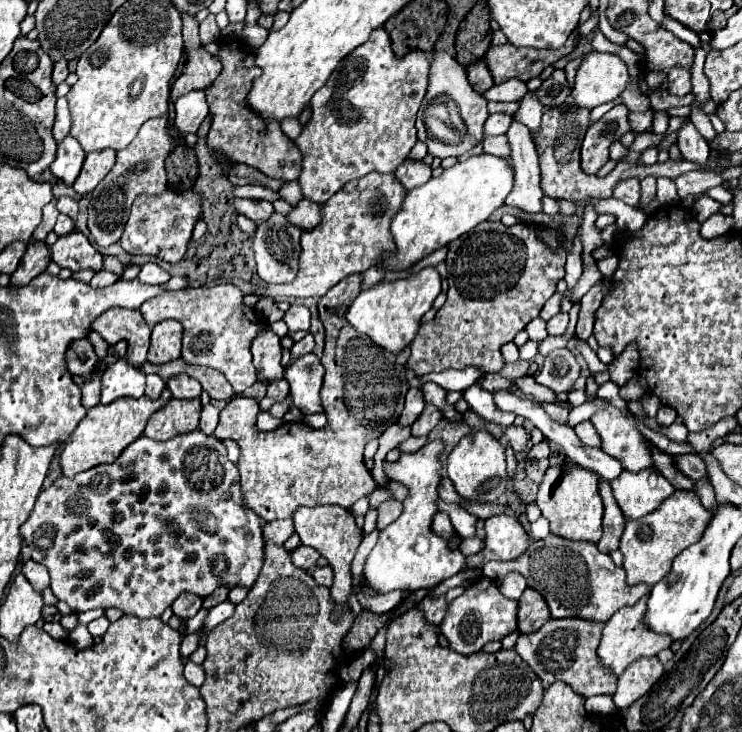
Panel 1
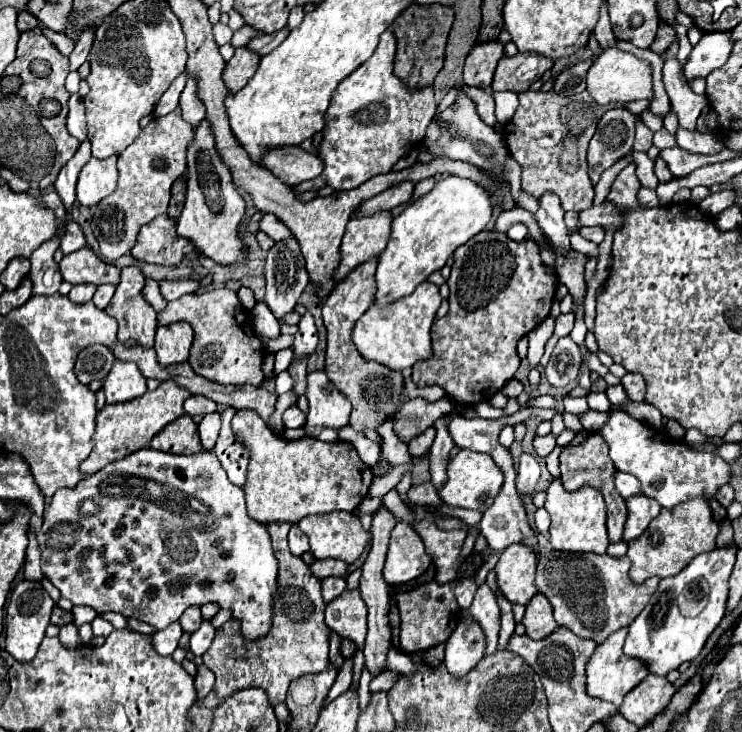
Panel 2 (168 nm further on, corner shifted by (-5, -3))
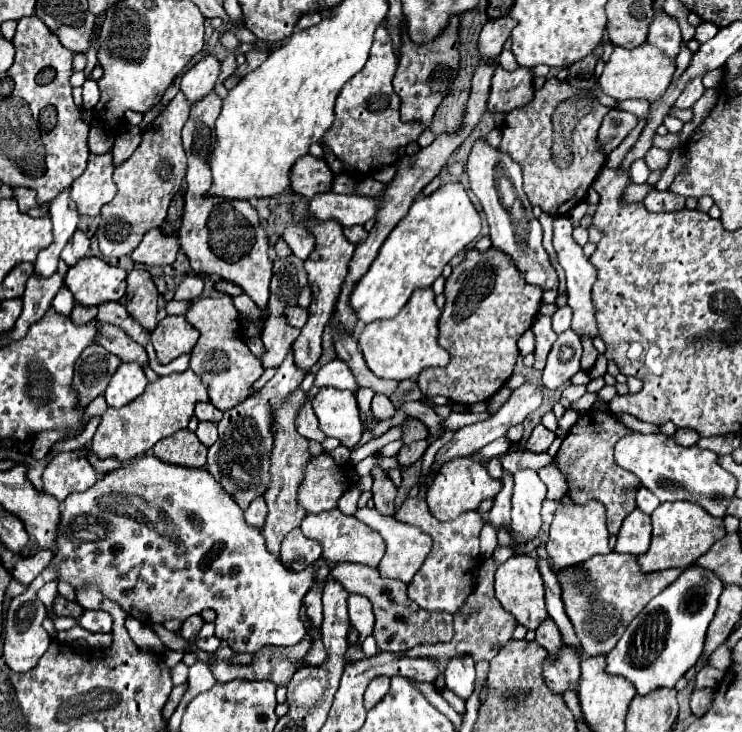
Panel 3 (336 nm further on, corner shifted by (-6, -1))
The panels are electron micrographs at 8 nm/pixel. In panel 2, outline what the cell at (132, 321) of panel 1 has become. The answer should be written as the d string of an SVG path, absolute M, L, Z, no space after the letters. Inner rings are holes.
M135 266L123 268L121 282L105 312L119 322L117 340L121 342L135 340L137 344L149 348L153 346L153 336L159 322L155 310L141 294L143 286L145 286L145 276L139 268Z

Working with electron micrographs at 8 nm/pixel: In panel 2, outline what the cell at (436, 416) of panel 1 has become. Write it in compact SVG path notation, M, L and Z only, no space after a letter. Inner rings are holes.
M427 428L425 432L421 432L417 438L413 438L413 440L409 442L409 454L411 454L411 456L421 456L421 454L429 452L429 448L431 448L431 444L433 444L433 438L435 438L433 428Z

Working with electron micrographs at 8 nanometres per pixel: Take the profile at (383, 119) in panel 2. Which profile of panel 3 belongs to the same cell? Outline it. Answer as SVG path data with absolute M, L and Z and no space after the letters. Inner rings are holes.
M380 26L374 34L374 44L366 66L340 90L336 100L334 126L324 134L324 144L332 148L344 170L368 174L378 164L390 164L400 158L408 142L418 140L418 136L424 132L424 124L420 120L400 120L400 98L392 88L397 64L398 57L392 46L392 38L386 26Z

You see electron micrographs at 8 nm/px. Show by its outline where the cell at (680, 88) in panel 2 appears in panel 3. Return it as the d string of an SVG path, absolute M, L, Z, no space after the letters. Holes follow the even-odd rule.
M654 10L654 14L656 14L656 18L648 32L648 44L662 50L662 54L666 58L676 60L680 54L680 44L682 44L680 28L674 20L670 20L668 14L660 14L658 10Z

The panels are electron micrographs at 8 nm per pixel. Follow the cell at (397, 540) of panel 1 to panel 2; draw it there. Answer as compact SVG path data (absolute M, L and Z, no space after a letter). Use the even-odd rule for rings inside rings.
M397 522L391 530L389 552L383 568L383 578L387 584L405 584L421 574L425 574L431 566L431 558L425 552L421 536L409 528L407 522Z

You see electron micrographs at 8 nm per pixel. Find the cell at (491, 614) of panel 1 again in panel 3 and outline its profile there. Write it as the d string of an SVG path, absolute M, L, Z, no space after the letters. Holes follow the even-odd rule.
M468 654L460 658L448 658L444 674L446 674L446 686L462 700L468 700L468 696L474 690L474 678L476 678L474 658L468 658Z

